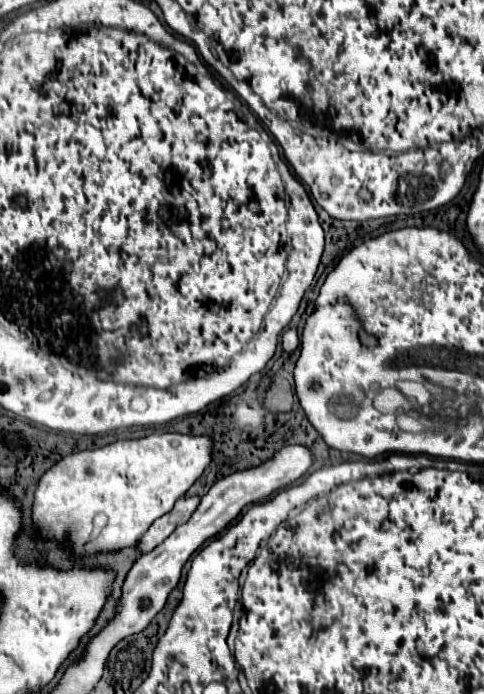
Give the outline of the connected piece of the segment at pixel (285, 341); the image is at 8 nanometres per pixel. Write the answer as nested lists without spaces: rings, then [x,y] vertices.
[[[288,329],[284,335],[282,335],[282,349],[286,353],[294,351],[298,347],[298,333],[294,329]]]

